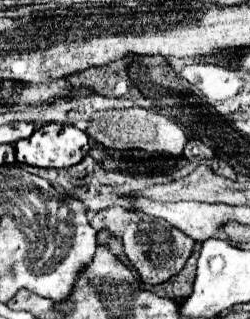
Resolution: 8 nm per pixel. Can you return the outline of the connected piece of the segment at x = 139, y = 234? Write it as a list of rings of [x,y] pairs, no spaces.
[[[111,206],[101,212],[97,212],[91,220],[91,226],[99,230],[107,230],[109,234],[123,240],[123,252],[129,258],[129,262],[135,266],[135,270],[141,276],[143,284],[163,284],[179,274],[179,270],[185,266],[193,252],[193,240],[183,234],[181,230],[175,230],[169,222],[161,218],[153,218],[145,212],[133,212],[123,206]]]

